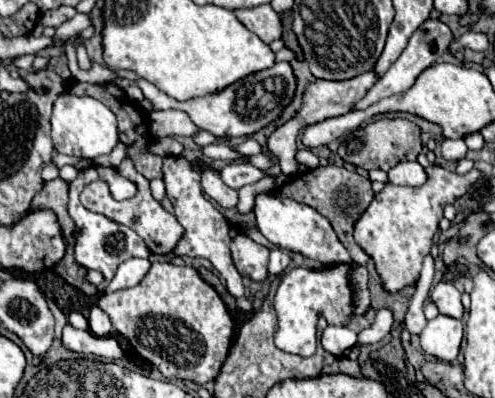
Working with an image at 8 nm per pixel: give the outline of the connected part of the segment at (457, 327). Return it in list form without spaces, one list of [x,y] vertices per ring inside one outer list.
[[[439,314],[437,318],[427,322],[419,338],[421,338],[423,352],[443,362],[455,362],[463,338],[463,322]]]

